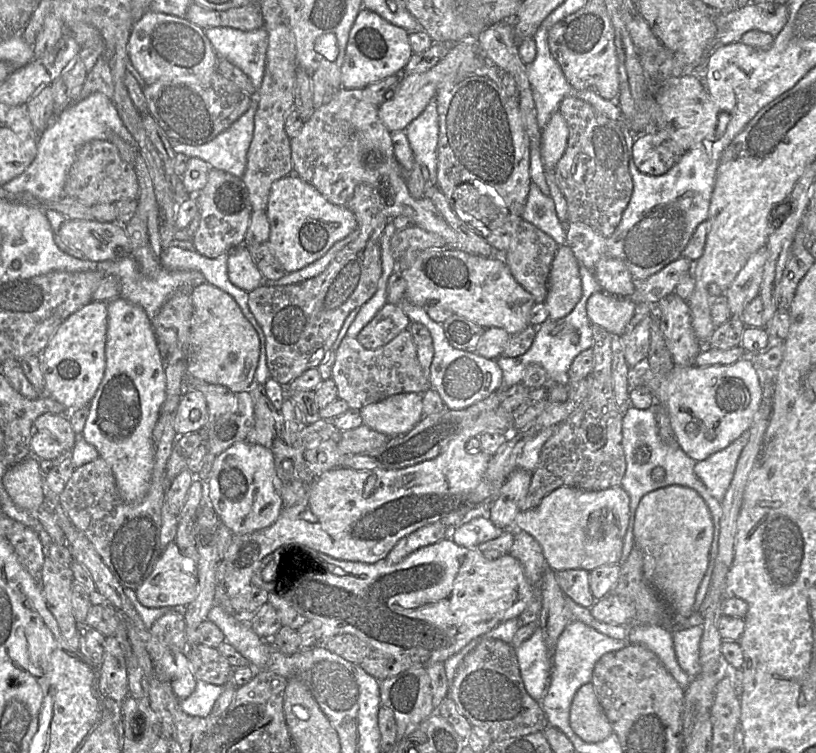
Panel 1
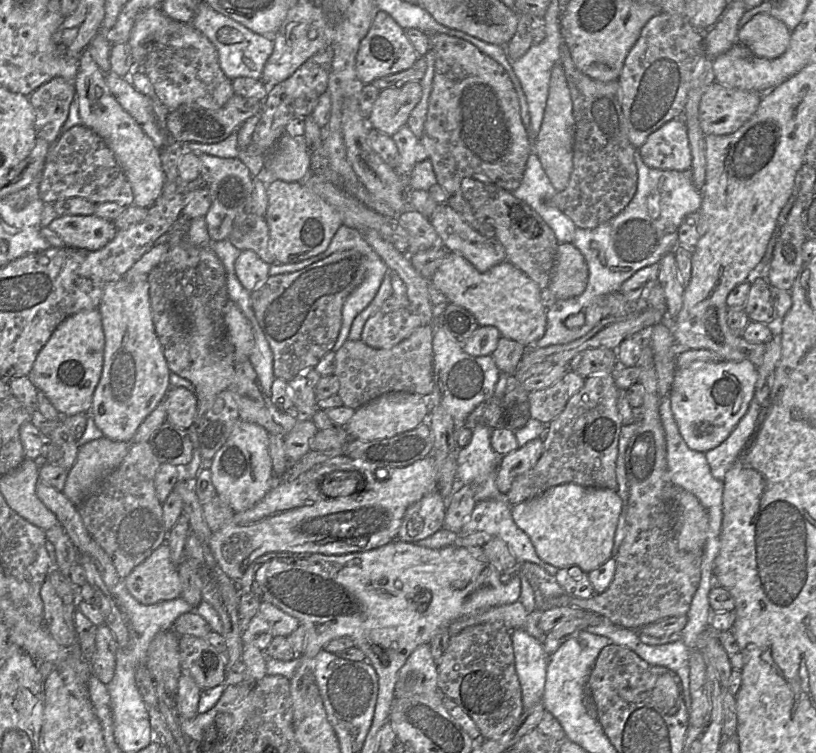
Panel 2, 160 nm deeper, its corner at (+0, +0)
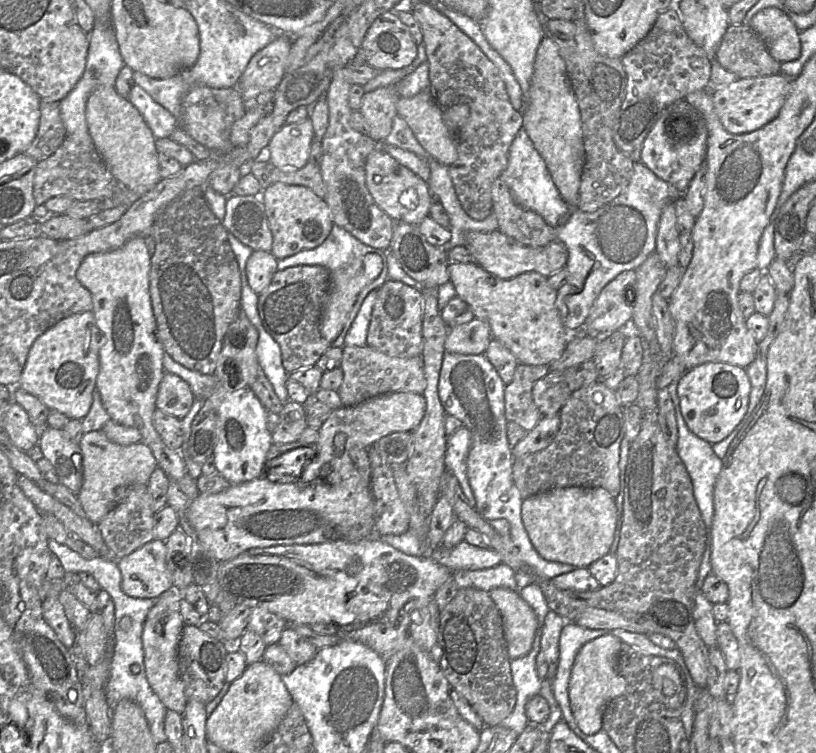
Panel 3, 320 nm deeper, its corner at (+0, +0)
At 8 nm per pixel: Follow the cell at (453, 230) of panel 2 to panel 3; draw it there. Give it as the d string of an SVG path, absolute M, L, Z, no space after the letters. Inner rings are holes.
M498 230L492 232L467 232L464 246L474 257L475 263L501 279L509 279L530 271L548 277L564 268L568 258L566 246L557 238L543 247L535 248L522 245Z

